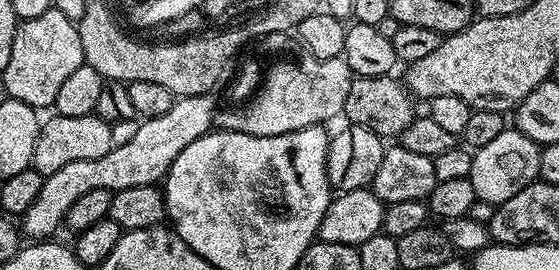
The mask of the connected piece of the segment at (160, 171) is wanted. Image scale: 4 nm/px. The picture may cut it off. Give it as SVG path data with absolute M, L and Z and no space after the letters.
M209 95L184 96L175 99L174 105L160 117L143 119L139 123L136 135L128 142L116 144L104 158L88 158L84 162L71 162L69 166L60 166L56 174L45 177L40 186L40 194L36 194L36 202L28 206L21 217L20 228L27 237L42 242L58 227L63 227L68 210L72 210L72 202L76 198L84 198L88 190L108 190L111 194L128 190L128 186L157 185L166 175L166 171L176 162L176 158L196 138L206 135L216 124L216 107Z

